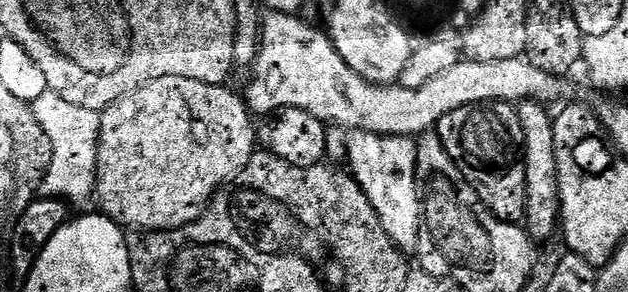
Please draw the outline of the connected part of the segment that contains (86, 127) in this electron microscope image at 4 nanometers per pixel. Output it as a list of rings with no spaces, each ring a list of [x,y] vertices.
[[[49,89],[31,104],[31,109],[53,147],[52,163],[42,178],[41,194],[48,199],[62,198],[71,204],[92,201],[97,190],[101,114],[69,103]]]

